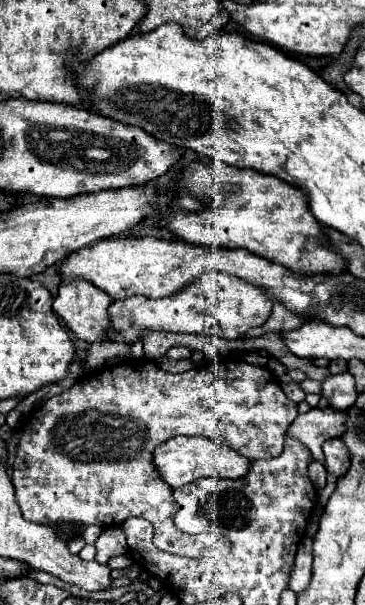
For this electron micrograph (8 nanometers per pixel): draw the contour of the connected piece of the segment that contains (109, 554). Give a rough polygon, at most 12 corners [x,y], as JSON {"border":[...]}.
{"border":[[105,528],[97,538],[95,560],[109,558],[127,552],[123,530]]}

